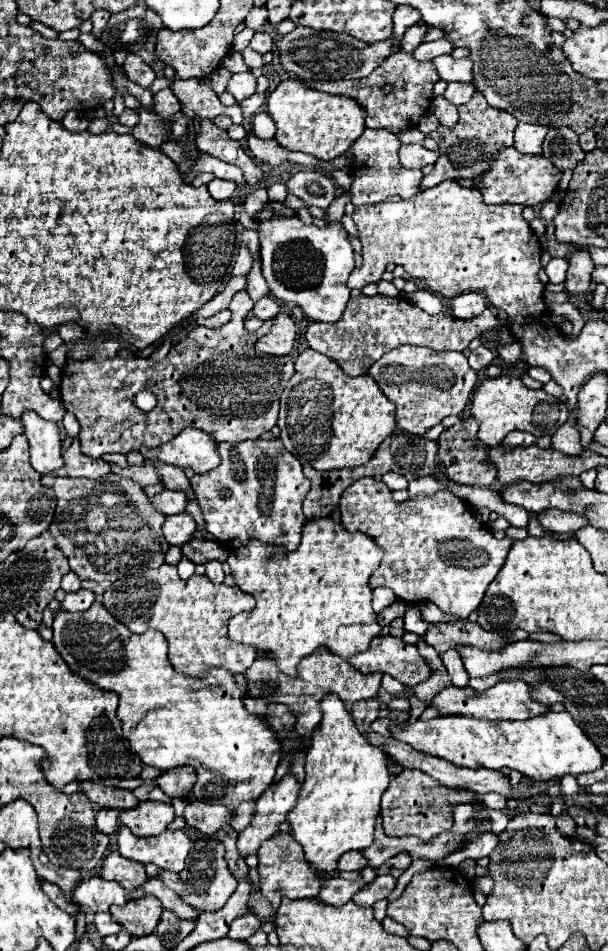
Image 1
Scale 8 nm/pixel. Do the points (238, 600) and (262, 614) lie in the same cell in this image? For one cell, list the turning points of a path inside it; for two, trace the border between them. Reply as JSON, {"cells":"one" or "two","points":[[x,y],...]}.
{"cells":"two","points":[[236,586],[245,591],[245,593],[252,595],[256,599],[256,605],[252,611],[231,617],[228,626]]}

